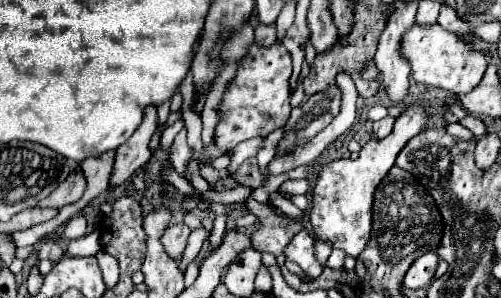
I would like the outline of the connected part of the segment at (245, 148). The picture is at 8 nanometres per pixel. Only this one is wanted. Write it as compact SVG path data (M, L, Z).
M260 136L260 138L252 138L252 140L246 140L246 142L238 144L238 146L234 148L234 152L230 154L232 162L230 162L228 172L236 172L236 170L238 170L238 166L240 166L246 158L256 156L256 154L258 154L258 148L262 146L262 142L264 142L264 138Z

